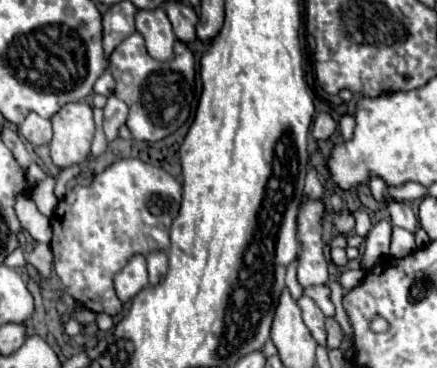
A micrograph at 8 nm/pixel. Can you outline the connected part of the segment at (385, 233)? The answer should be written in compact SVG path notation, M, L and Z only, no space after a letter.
M380 220L366 238L366 248L362 256L362 268L372 268L380 258L390 254L390 238L392 238L392 224L388 220Z

